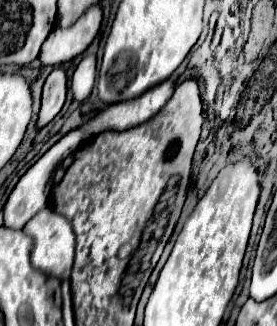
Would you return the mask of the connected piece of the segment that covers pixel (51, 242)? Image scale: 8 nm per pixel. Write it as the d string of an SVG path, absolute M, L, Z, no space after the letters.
M44 208L26 222L24 232L34 240L34 248L30 254L32 266L36 270L44 272L46 276L54 276L60 280L70 278L70 270L72 270L72 262L74 262L74 246L76 246L76 236L74 236L70 222L62 214L54 212L52 208Z

